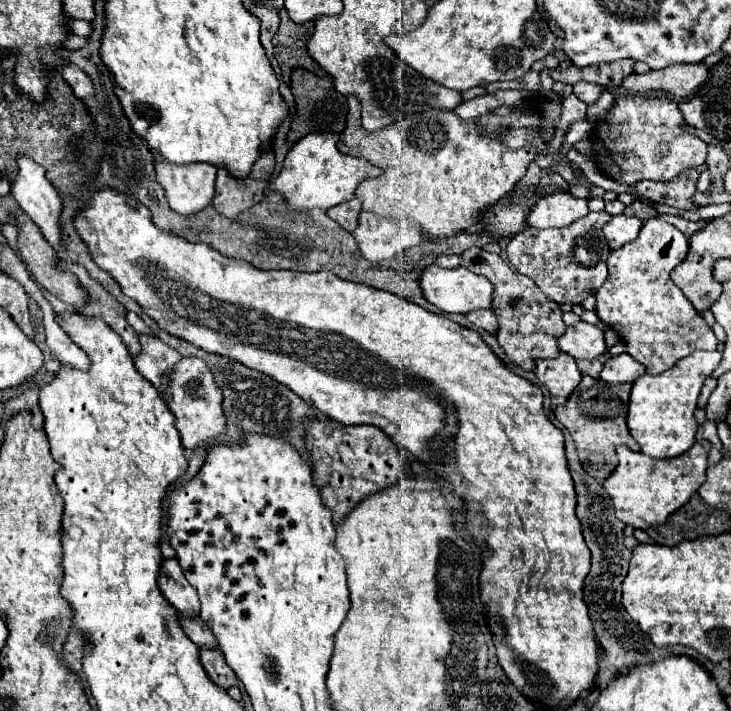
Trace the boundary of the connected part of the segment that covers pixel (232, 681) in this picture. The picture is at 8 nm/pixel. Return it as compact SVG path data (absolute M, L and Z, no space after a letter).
M200 648L200 664L202 664L204 672L208 674L208 678L214 684L218 684L220 688L226 690L226 688L238 684L234 670L226 664L226 660L218 648Z

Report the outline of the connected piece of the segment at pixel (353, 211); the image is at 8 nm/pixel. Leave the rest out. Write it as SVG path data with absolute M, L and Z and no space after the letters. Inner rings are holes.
M354 198L354 200L350 200L350 202L344 202L344 204L338 204L338 206L330 208L326 214L328 214L334 222L338 222L344 230L352 232L352 230L356 228L356 224L358 224L360 212L362 212L362 204L360 204L358 198Z

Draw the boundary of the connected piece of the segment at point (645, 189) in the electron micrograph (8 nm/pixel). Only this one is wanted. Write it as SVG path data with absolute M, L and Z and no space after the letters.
M692 172L690 176L678 176L670 182L652 182L642 180L642 184L634 184L632 190L652 202L660 202L680 210L696 210L692 204L692 194L696 192L698 174Z

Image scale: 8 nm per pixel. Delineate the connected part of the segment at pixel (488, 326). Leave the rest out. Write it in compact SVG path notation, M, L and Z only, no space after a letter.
M474 310L474 312L466 314L466 318L474 326L478 326L478 328L490 332L490 334L496 334L496 330L498 330L498 322L496 322L498 318L496 318L496 314L492 310Z

